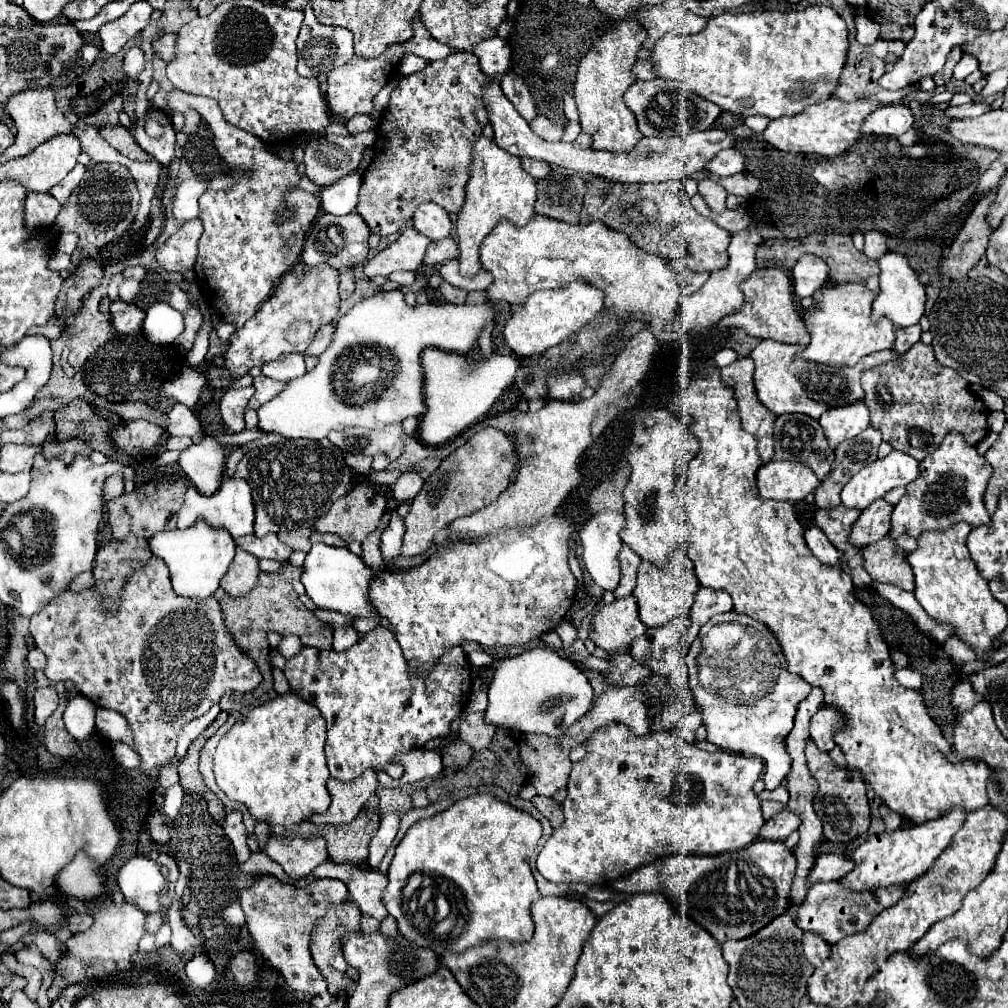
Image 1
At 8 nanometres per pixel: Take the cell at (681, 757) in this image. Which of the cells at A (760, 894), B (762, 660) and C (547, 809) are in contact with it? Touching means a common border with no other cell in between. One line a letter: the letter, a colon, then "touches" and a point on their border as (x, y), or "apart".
A: touches (728, 852)
B: touches (750, 756)
C: touches (563, 818)

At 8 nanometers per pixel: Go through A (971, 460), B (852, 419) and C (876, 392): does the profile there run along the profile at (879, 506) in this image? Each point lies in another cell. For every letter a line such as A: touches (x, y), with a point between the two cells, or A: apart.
A: touches (890, 520)
B: apart
C: apart

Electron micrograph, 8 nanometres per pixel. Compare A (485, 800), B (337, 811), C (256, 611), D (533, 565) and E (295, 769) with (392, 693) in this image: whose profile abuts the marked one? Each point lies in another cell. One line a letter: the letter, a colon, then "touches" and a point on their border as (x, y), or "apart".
A: apart
B: touches (354, 777)
C: touches (317, 647)
D: touches (433, 666)
E: touches (325, 727)

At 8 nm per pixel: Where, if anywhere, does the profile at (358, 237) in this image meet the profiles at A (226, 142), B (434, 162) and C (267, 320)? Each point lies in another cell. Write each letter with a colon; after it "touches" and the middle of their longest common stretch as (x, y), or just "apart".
A: touches (305, 236)
B: touches (363, 220)
C: touches (318, 265)

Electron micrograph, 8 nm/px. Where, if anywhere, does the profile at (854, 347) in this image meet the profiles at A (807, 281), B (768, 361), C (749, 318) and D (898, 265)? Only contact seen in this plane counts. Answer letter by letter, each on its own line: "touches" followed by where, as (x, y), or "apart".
A: touches (819, 288)
B: touches (838, 365)
C: touches (806, 328)
D: touches (881, 316)

